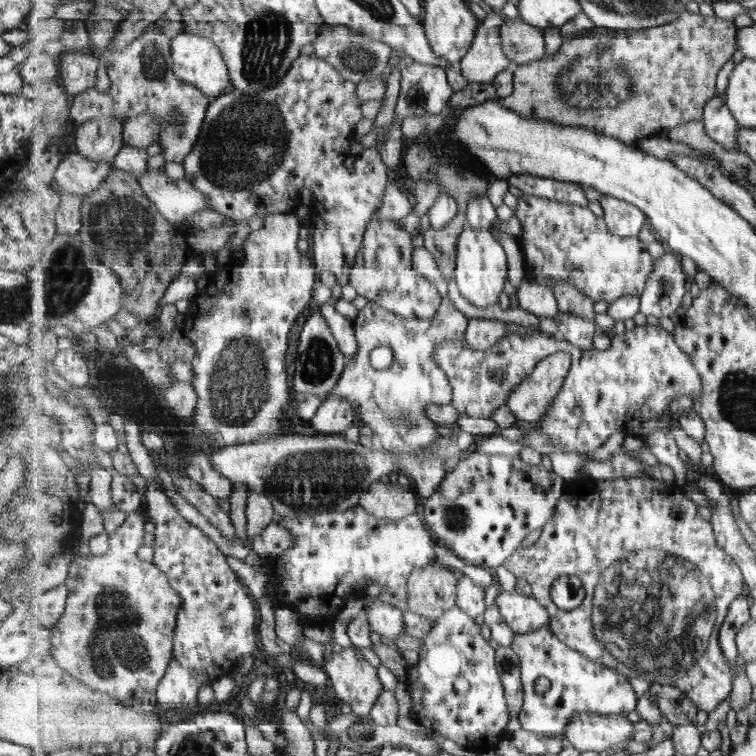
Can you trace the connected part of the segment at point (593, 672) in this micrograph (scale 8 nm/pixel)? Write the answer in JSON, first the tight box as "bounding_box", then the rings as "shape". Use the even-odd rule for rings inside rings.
{"bounding_box":[511,628,637,740],"shape":[[[548,628],[516,635],[511,648],[520,658],[522,668],[524,706],[518,719],[523,729],[565,740],[569,721],[579,712],[626,716],[637,708],[637,694],[630,677],[570,648]],[[541,676],[548,679],[550,687],[539,694],[537,678]]]}

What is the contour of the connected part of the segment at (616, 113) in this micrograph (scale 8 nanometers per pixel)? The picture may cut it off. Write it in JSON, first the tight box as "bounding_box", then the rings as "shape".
{"bounding_box":[451,12,740,145],"shape":[[[684,12],[677,20],[637,31],[610,29],[595,26],[584,36],[563,41],[554,54],[541,60],[513,66],[513,94],[501,98],[492,83],[469,83],[451,98],[455,116],[463,115],[472,106],[497,101],[521,117],[545,119],[555,125],[585,127],[605,136],[619,139],[627,145],[637,145],[639,140],[656,137],[663,131],[676,128],[693,120],[703,120],[703,108],[717,95],[717,74],[740,48],[740,28],[733,19],[703,16]]]}

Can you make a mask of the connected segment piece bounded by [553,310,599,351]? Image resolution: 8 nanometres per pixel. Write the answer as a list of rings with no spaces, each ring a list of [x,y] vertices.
[[[559,311],[553,318],[559,327],[559,336],[567,339],[584,351],[593,350],[593,334],[598,330],[595,321],[582,316]]]

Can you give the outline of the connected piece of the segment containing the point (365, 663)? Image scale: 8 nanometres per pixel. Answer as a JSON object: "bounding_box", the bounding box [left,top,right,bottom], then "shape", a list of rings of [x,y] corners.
{"bounding_box":[326,647,384,720],"shape":[[[354,647],[349,648],[349,652],[332,653],[326,664],[337,699],[348,704],[352,713],[365,720],[369,719],[384,689],[377,667],[369,664],[369,660],[365,660],[357,649]]]}

